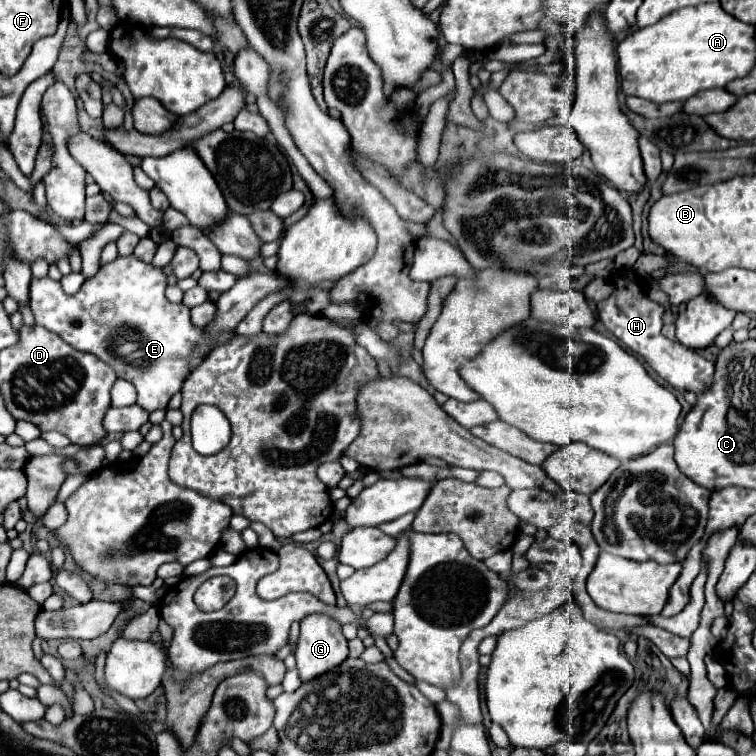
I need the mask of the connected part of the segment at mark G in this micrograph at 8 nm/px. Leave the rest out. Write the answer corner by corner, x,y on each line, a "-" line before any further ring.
311,614
301,620
295,658
303,682
333,670
347,658
347,654
347,638
341,634
341,624
331,616

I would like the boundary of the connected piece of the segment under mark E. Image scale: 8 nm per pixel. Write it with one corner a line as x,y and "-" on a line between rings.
134,255
119,257
101,266
95,278
87,280
75,296
67,296
61,284
51,278
31,280
31,312
35,322
49,332
57,334
63,342
79,352
95,354
107,362
123,380
129,380
137,388
137,404
147,412
167,408
171,396
181,390
187,376
187,360
201,340
201,328
189,320
189,308
183,304
171,304
165,298
165,274
163,270
137,260

